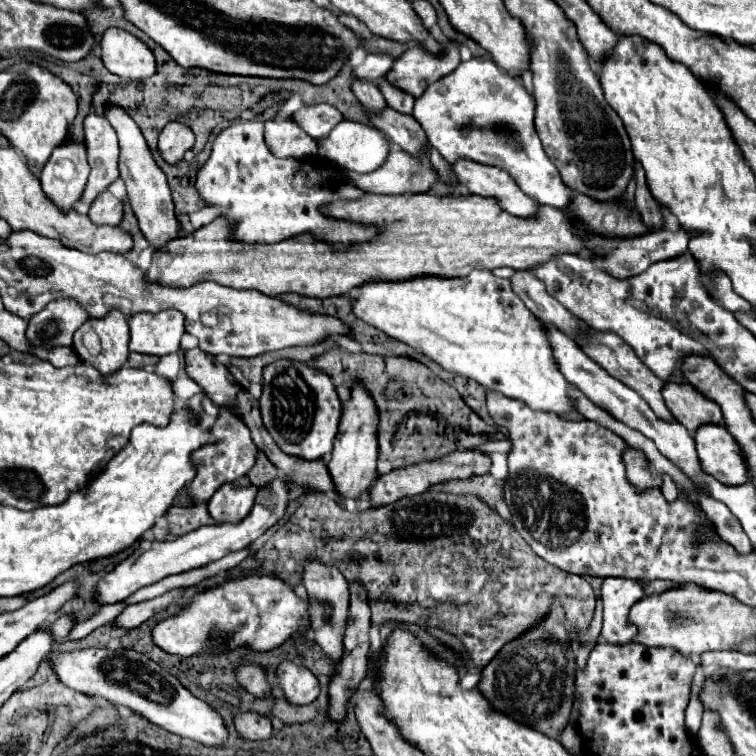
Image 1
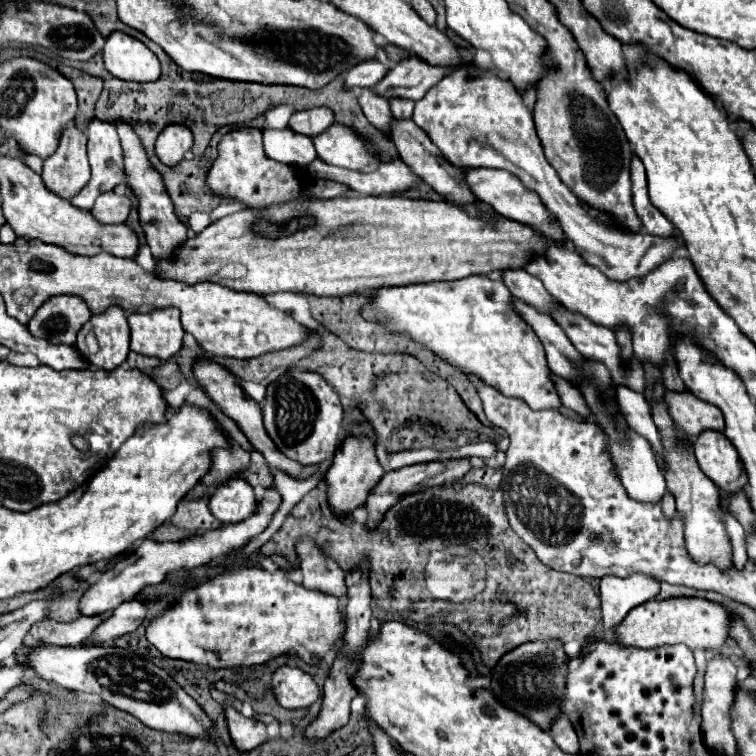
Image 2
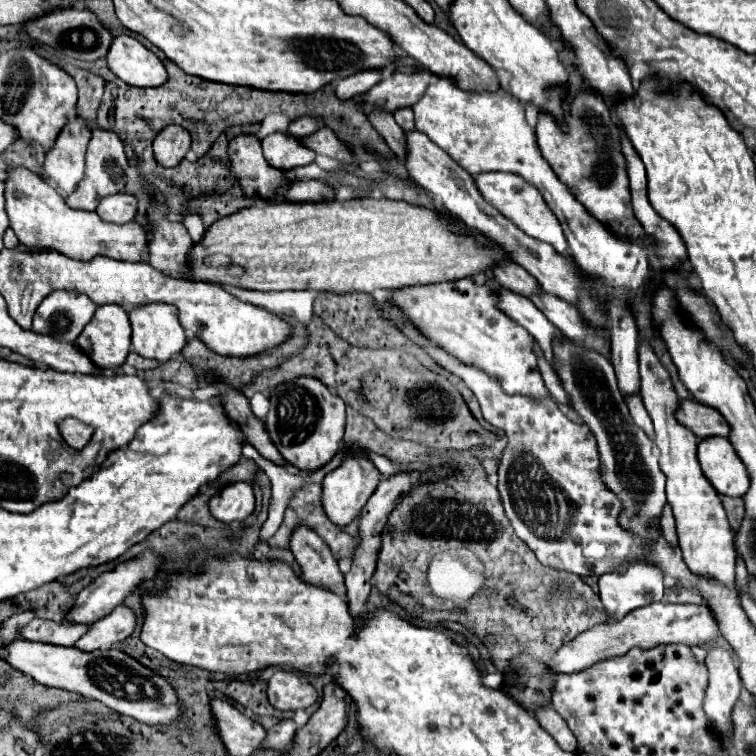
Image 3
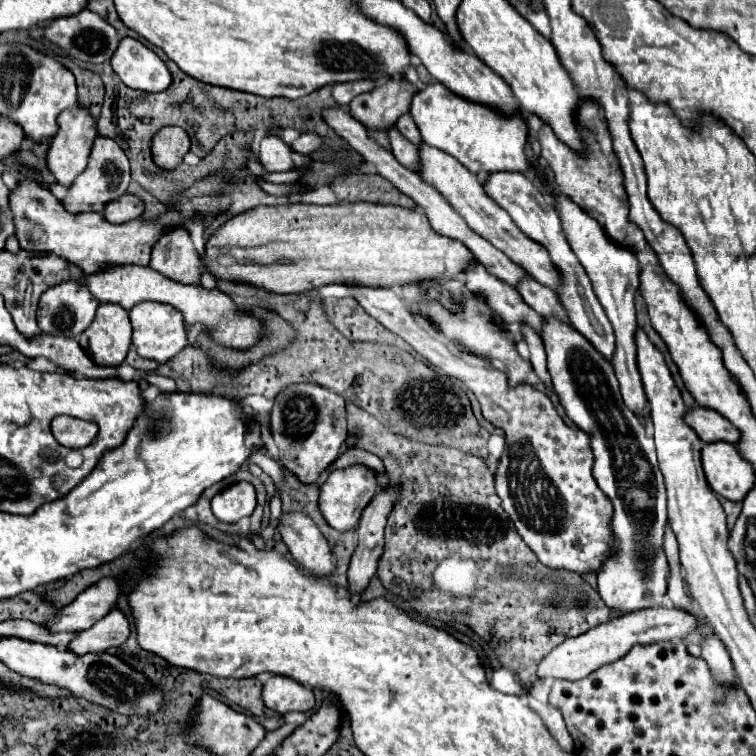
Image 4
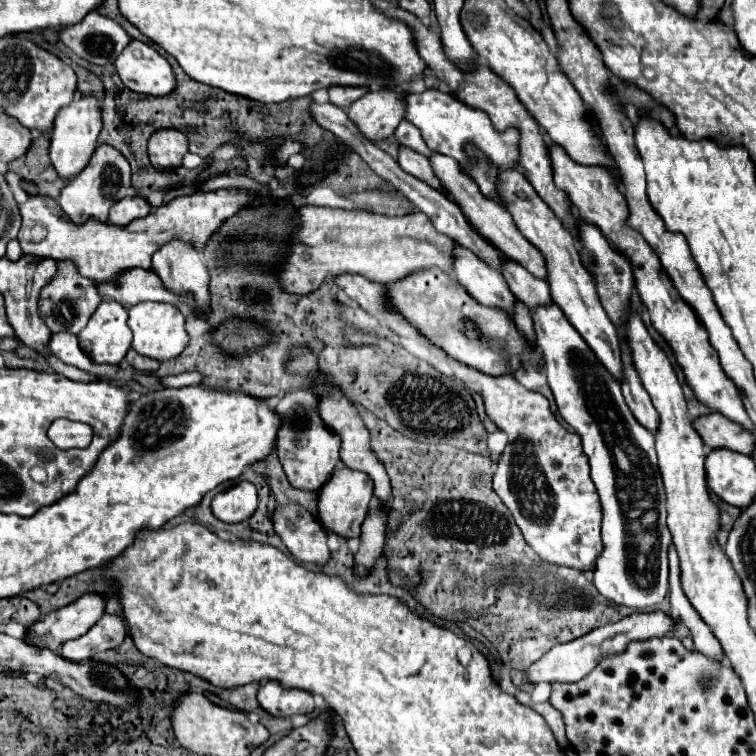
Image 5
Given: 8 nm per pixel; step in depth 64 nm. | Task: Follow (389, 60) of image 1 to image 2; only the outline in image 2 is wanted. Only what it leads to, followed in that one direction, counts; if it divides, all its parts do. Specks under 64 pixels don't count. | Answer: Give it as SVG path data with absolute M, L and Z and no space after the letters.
M362 60L360 64L356 64L354 68L348 70L346 74L346 86L348 88L364 88L364 86L374 86L376 82L380 82L386 76L388 68L376 60Z

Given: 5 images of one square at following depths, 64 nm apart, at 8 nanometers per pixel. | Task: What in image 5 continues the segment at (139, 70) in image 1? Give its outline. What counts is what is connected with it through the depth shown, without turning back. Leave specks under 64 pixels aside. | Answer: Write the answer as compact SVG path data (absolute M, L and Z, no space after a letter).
M132 40L116 58L114 66L124 86L140 94L164 96L176 86L168 60L140 40Z

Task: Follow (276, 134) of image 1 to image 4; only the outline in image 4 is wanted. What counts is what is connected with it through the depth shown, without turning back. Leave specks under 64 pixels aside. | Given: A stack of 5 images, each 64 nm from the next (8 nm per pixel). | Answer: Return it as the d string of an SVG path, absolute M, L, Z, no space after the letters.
M266 136L260 144L260 160L268 172L286 172L294 168L292 148L280 136Z

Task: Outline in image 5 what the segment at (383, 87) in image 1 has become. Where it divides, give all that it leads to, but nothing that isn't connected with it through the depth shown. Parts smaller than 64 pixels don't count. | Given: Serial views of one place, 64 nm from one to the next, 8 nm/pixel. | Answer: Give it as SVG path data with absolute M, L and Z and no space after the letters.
M402 120L402 122L398 124L394 136L396 136L396 140L398 140L400 144L410 146L410 148L414 148L416 152L420 152L420 154L424 154L424 156L430 156L430 150L428 150L428 146L426 146L424 140L422 140L420 130L418 130L412 122Z

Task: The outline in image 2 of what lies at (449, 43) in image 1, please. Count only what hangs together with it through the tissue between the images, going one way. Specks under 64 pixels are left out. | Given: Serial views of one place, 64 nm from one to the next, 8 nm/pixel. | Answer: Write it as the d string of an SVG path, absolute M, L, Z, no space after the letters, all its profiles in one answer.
M410 54L408 58L400 60L376 86L374 90L384 98L410 98L420 100L426 90L438 80L442 80L452 68L450 66L432 66L418 56Z

